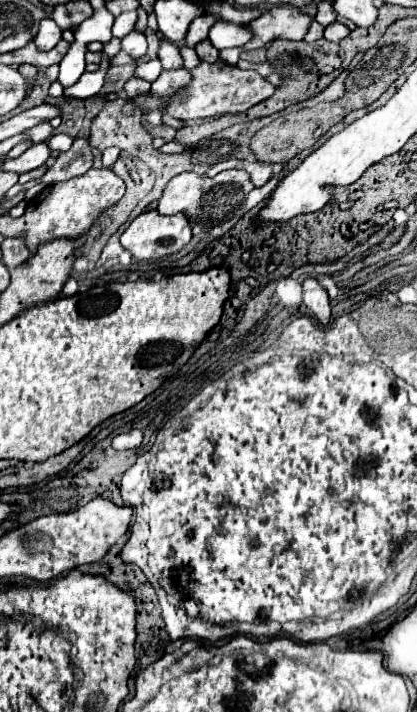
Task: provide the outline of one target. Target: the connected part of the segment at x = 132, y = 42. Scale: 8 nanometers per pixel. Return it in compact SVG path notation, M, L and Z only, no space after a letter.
M133 29L131 33L121 39L121 49L125 53L129 53L131 57L135 59L141 59L145 55L145 49L147 49L147 39L145 33Z

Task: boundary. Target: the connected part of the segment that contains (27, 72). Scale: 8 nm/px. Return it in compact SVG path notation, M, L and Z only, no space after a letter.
M22 64L18 67L19 73L27 79L27 93L25 97L31 95L31 89L35 87L35 75L37 75L37 67L33 67L31 64Z

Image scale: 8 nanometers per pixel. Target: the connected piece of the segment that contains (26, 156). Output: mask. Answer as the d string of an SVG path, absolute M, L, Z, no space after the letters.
M46 142L33 144L23 155L16 159L7 159L1 170L15 171L19 174L29 172L43 165L50 157L51 150Z

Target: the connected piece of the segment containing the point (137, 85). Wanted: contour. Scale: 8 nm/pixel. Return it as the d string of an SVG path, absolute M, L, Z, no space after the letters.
M131 77L131 79L125 83L125 93L127 93L129 99L135 99L135 97L139 97L139 95L149 93L149 87L151 87L149 81L143 81L143 79L137 79L137 77Z

